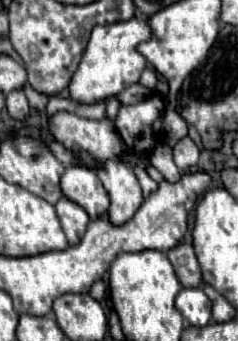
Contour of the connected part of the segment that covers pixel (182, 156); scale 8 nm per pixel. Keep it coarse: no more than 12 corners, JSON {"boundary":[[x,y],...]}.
{"boundary":[[189,136],[173,146],[179,170],[193,168],[199,146]]}

